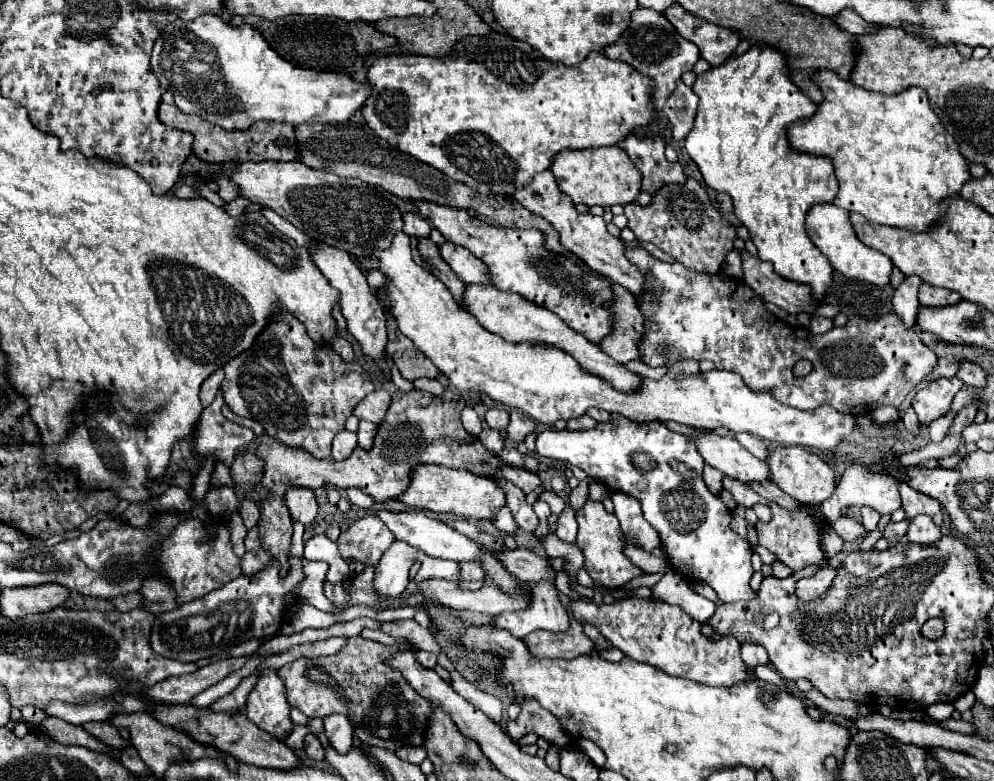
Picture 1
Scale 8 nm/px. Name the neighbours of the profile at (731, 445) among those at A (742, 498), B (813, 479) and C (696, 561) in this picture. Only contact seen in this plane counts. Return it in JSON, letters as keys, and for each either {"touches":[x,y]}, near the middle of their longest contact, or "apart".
{"A":{"touches":[736,479]},"B":{"touches":[768,468]},"C":{"touches":[698,450]}}

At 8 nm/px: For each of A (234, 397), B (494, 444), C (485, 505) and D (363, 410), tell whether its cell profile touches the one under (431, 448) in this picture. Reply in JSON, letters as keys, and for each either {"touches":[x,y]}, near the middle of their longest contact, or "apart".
{"A":{"touches":[296,448]},"B":{"touches":[485,446]},"C":{"touches":[443,466]},"D":{"touches":[386,410]}}

